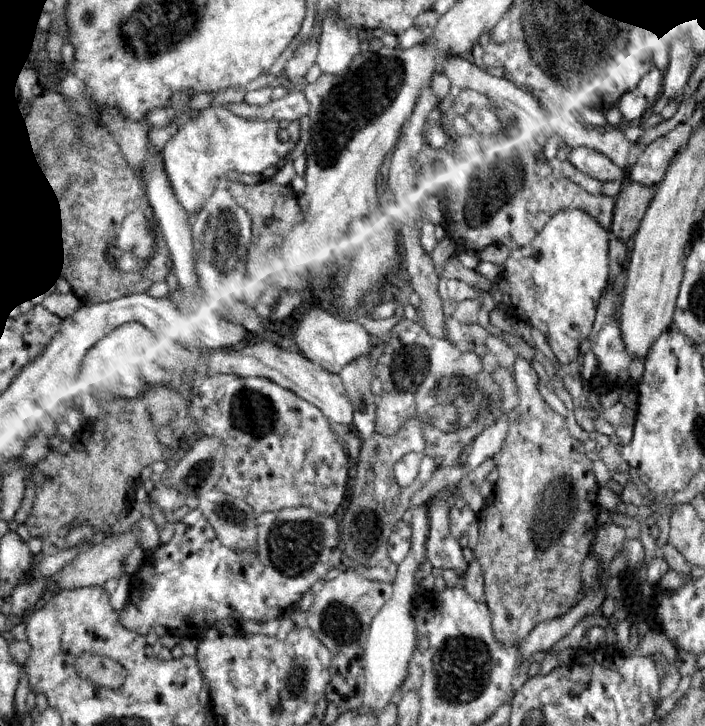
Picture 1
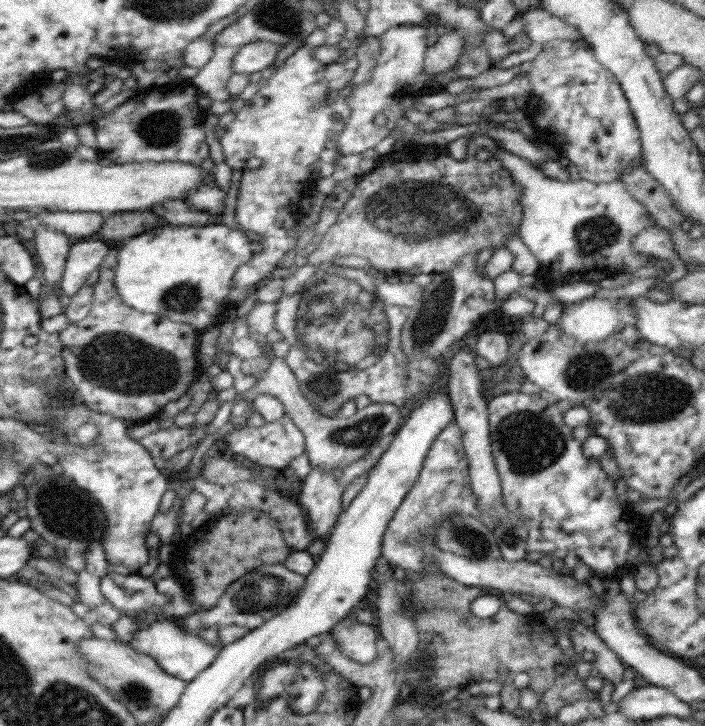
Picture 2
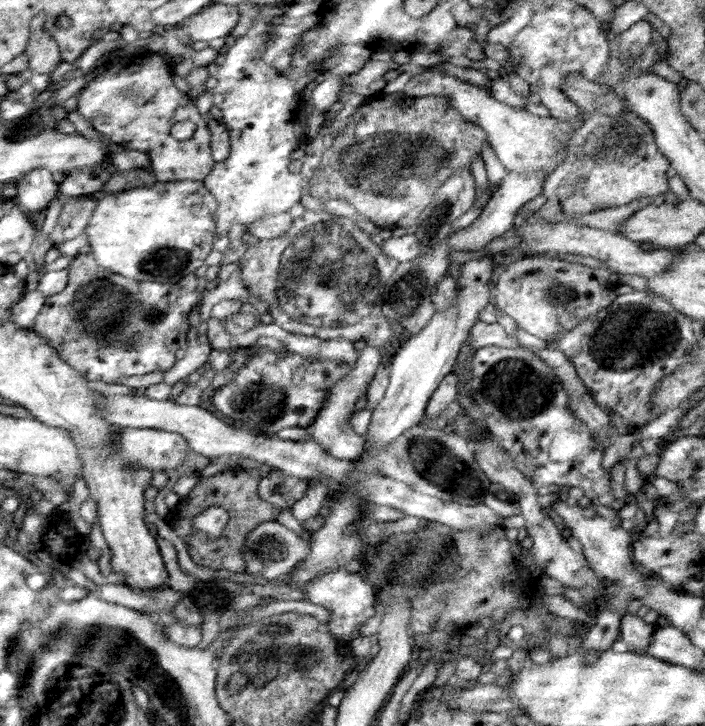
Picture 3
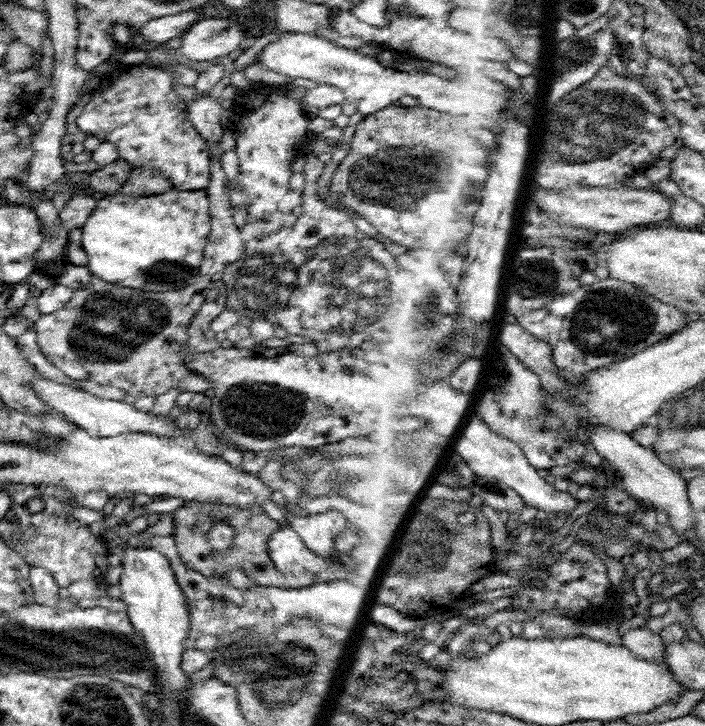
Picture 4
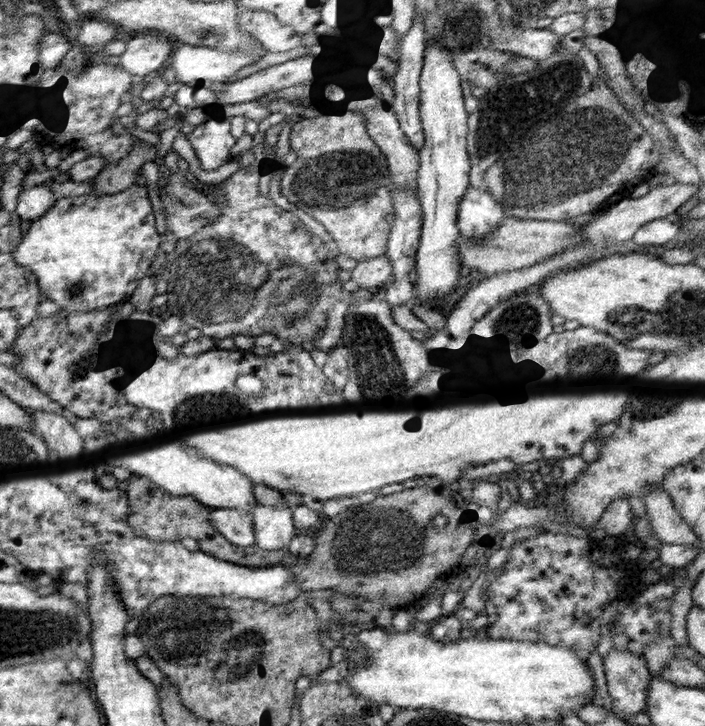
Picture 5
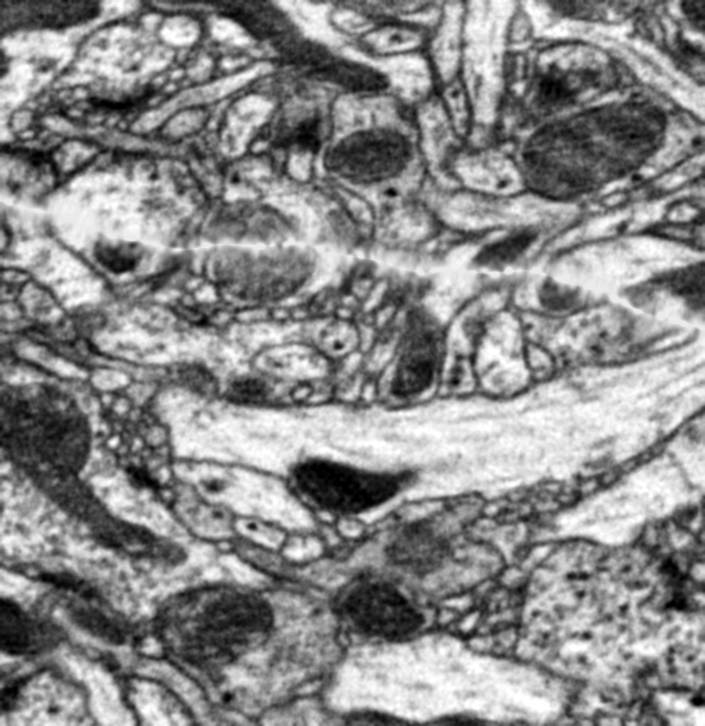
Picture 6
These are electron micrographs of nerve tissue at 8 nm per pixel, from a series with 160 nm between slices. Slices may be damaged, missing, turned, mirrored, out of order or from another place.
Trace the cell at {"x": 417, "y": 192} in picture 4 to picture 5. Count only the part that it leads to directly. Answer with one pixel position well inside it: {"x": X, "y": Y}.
{"x": 341, "y": 177}

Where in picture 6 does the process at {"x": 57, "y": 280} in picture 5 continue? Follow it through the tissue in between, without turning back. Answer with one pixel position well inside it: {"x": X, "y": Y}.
{"x": 120, "y": 219}

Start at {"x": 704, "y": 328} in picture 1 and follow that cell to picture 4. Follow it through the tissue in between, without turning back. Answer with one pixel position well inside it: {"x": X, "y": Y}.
{"x": 136, "y": 109}

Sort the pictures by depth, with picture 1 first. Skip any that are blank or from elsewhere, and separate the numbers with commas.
1, 2, 3, 4, 5, 6

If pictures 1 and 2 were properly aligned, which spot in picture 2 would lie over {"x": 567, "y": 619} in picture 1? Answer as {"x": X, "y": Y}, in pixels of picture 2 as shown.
{"x": 517, "y": 160}

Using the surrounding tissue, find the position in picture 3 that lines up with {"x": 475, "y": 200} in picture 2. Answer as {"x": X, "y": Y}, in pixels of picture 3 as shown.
{"x": 456, "y": 150}

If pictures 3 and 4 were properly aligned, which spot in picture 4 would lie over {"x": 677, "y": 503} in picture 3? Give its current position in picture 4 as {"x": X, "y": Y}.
{"x": 666, "y": 491}

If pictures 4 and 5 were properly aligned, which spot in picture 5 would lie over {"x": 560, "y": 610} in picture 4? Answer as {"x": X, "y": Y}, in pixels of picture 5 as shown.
{"x": 535, "y": 607}

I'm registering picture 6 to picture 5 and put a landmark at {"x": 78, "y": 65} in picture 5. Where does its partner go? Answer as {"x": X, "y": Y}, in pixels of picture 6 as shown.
{"x": 123, "y": 35}

